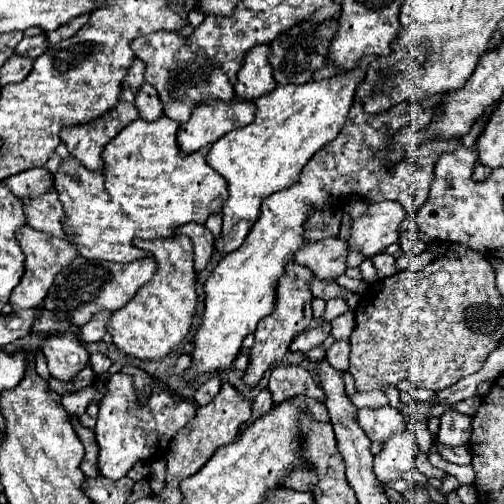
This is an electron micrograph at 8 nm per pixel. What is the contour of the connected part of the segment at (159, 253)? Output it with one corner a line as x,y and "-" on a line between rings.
173,236
159,240
137,240
135,244
157,256
159,268
153,280
149,280
149,284
145,284
137,296
129,300
129,304
113,312
107,332
111,334
113,344
127,356
135,356
139,360
161,360
173,352
173,346
179,346
183,342
193,324
197,308
193,242
187,236

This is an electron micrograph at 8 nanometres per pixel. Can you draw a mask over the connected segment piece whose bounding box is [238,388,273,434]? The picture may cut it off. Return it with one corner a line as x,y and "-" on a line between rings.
265,388
265,390
261,390
259,394
257,394
257,398
255,398
255,402
253,402
252,406
252,415
251,418
241,426
238,434
242,434
244,430
248,427
246,425
251,425
259,416
263,416
263,414
267,414
269,410
271,410
271,406
273,406
273,400
271,400
271,392

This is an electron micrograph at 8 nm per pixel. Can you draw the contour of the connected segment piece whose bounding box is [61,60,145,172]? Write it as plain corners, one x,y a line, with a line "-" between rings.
135,60
129,68
129,74
127,78
123,80
123,94
121,94
121,100
119,104
107,112
105,116
93,120
91,124
83,124
83,126
73,126
73,128
65,128
61,130
61,140
65,142
67,150
71,152
71,156
75,156
85,168
89,168
91,172
103,172
105,170
105,162
103,162
103,150
105,150
105,144
109,144
109,140
113,140
129,122
133,122
137,116
139,116
139,110
135,106
135,96
139,92
139,88
143,86
145,82
145,62
141,60

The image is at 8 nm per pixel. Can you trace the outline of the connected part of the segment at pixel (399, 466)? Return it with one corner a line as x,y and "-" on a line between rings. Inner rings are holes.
409,424
405,432
391,436
385,442
381,454
375,456
373,472
375,472
377,480
383,484
399,480
405,472
415,468
417,452
419,452
419,446
417,446
413,428

